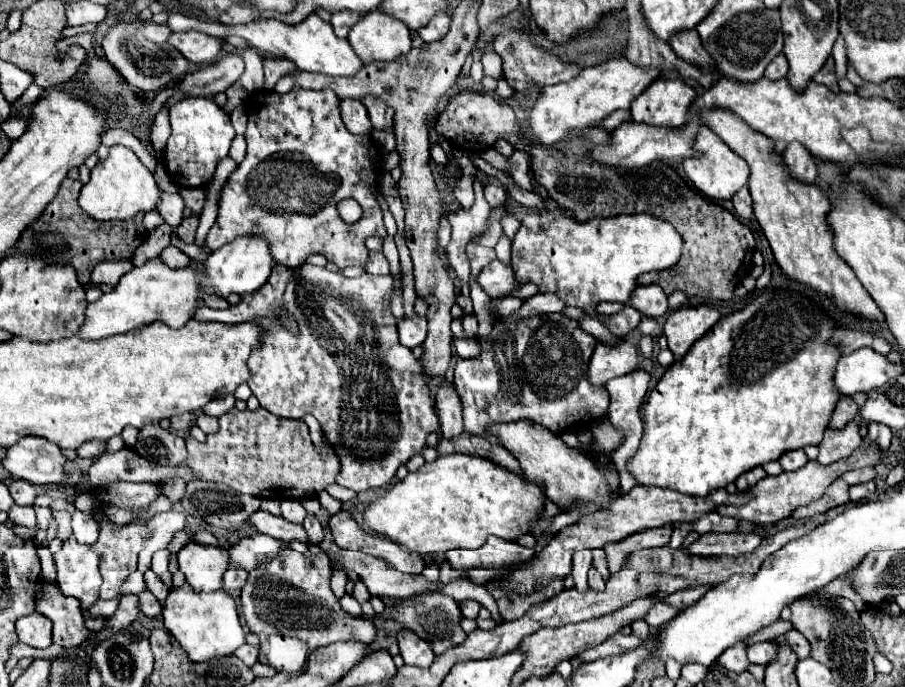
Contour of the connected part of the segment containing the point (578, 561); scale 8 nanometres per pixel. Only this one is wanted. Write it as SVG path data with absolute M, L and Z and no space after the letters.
M581 550L577 554L573 554L573 580L575 580L575 588L579 592L587 592L589 584L587 584L587 572L591 568L591 552L589 550Z

